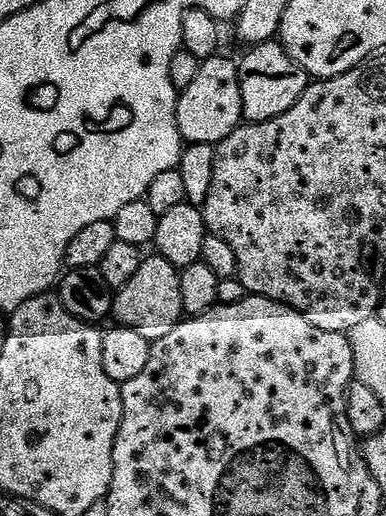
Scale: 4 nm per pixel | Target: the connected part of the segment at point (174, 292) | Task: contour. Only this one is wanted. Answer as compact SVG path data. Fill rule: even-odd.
M157 253L152 257L143 258L140 269L132 276L128 285L117 288L114 297L113 318L121 326L128 329L136 329L140 337L151 341L160 337L168 337L172 329L182 322L182 302L180 301L180 271ZM118 318L118 319L117 319Z

